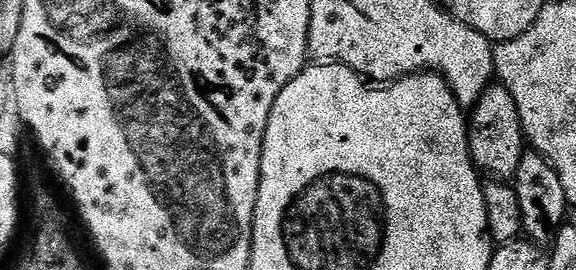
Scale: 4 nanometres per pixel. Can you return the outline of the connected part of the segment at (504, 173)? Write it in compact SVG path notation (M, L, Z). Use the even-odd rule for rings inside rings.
M490 85L479 101L467 115L469 129L469 156L473 159L473 165L478 172L485 171L497 181L509 181L514 178L519 169L520 159L527 152L527 140L521 132L519 121L519 109L515 105L515 99L507 89L500 85Z

